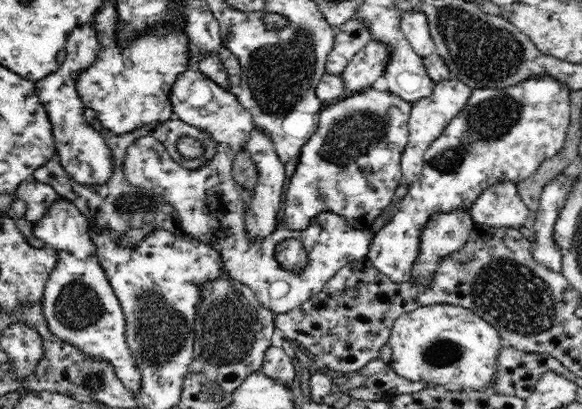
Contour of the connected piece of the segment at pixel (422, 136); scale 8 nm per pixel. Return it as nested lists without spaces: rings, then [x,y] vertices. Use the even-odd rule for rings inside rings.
[[[444,79],[436,82],[433,92],[428,97],[415,101],[409,117],[408,143],[401,157],[401,169],[403,170],[406,185],[410,185],[420,179],[425,164],[424,154],[428,146],[434,139],[440,137],[445,126],[448,125],[449,121],[452,121],[452,117],[456,117],[460,110],[464,109],[472,90],[471,86],[464,81],[460,81],[460,79]]]

